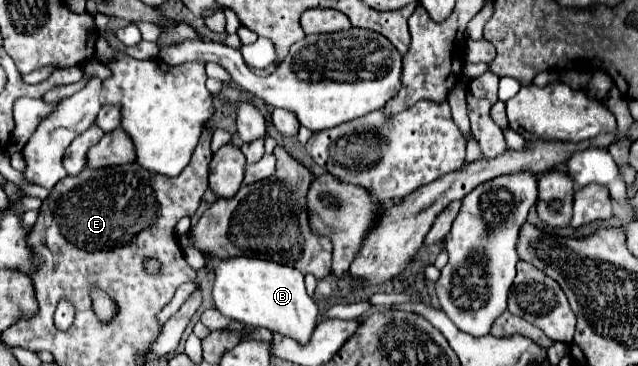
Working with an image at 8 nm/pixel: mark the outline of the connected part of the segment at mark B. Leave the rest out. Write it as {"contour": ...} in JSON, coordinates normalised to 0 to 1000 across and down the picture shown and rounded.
{"contour":[[[368,702],[343,713],[337,724],[337,751],[340,762],[334,779],[334,817],[337,839],[353,866],[381,877],[397,893],[415,893],[440,921],[462,926],[469,943],[484,937],[503,855],[497,817],[478,795],[472,740],[415,708]]]}

